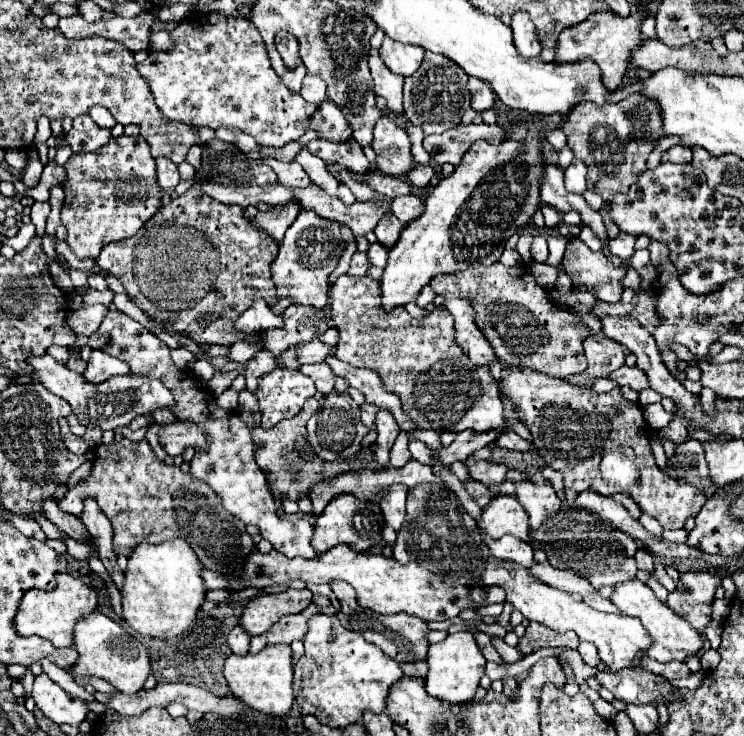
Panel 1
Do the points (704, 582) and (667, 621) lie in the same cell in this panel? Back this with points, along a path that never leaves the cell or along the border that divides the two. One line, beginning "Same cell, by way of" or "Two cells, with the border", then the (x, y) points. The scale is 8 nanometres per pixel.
Two cells, with the border (666, 602), (668, 604), (668, 607), (671, 607), (672, 611), (676, 613), (676, 615), (683, 617), (683, 620), (689, 621), (700, 633), (703, 633)

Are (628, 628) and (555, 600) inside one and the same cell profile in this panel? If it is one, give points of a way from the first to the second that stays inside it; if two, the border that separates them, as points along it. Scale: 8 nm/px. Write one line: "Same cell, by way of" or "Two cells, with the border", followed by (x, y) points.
Same cell, by way of (592, 624)

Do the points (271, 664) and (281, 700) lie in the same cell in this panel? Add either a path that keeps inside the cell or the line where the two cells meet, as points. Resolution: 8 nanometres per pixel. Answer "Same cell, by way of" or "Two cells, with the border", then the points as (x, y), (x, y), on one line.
Same cell, by way of (272, 682)

